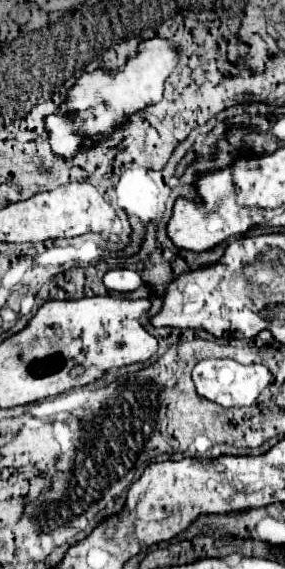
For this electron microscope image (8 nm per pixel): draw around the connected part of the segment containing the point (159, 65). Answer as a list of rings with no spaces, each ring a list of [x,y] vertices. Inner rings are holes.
[[[153,38],[147,42],[141,42],[139,54],[127,64],[109,74],[105,70],[95,70],[93,74],[85,74],[77,80],[77,84],[71,88],[67,104],[63,104],[61,114],[53,114],[45,120],[47,130],[51,134],[51,148],[55,154],[63,158],[75,156],[83,148],[83,140],[91,138],[103,138],[111,136],[117,124],[123,122],[125,116],[139,112],[147,104],[157,104],[163,96],[163,82],[173,72],[177,64],[177,52],[173,50],[173,44],[163,38]]]

